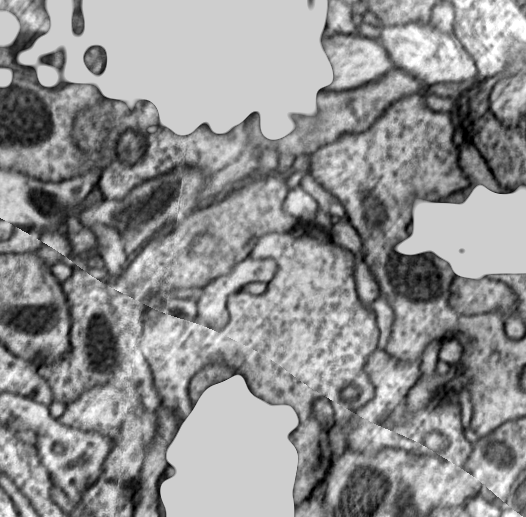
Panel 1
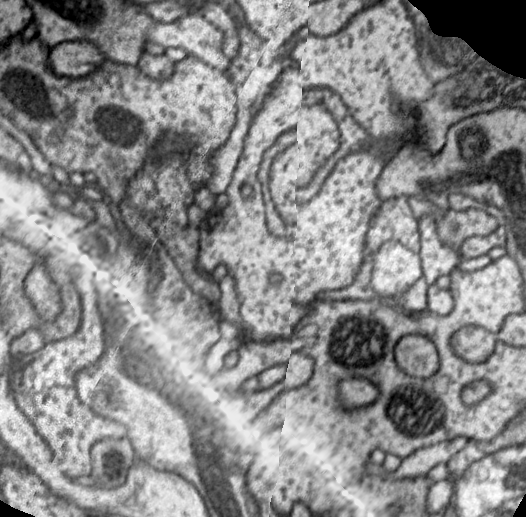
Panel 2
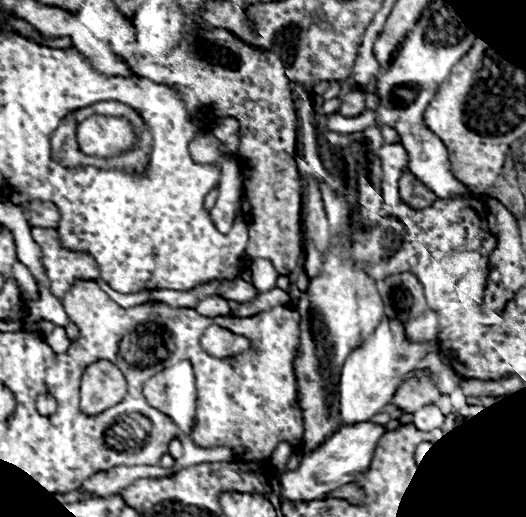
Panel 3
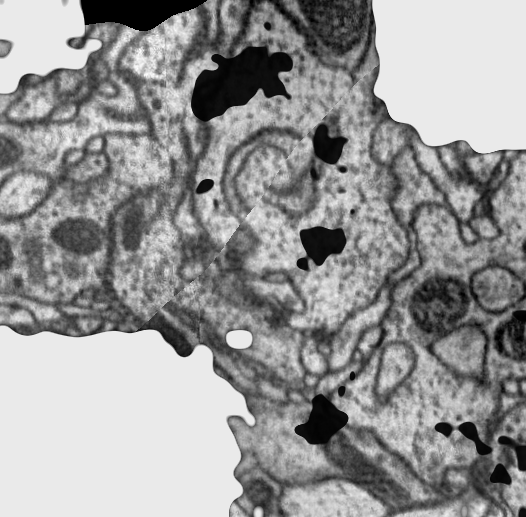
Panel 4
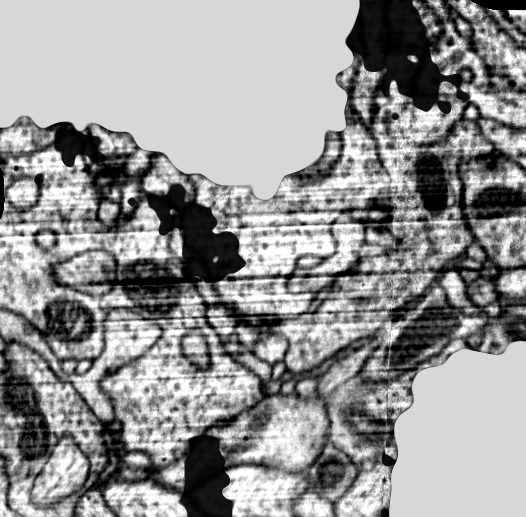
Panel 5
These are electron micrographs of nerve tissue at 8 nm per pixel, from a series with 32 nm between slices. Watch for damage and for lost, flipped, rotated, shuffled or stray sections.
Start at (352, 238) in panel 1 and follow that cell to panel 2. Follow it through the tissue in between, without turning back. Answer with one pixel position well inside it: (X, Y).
(271, 377)

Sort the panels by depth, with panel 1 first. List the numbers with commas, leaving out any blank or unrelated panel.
1, 5, 3, 4, 2

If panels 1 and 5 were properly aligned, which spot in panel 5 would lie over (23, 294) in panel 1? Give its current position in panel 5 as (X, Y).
(512, 226)

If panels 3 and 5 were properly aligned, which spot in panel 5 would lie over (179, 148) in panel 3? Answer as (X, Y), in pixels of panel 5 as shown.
(335, 208)

